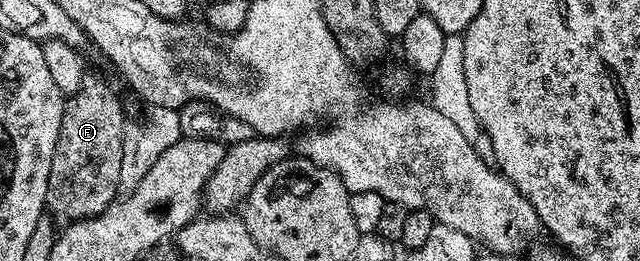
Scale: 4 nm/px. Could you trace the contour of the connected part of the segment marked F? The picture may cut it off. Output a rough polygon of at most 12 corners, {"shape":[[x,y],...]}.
{"shape":[[84,76],[46,191],[60,226],[117,199],[121,100]]}

